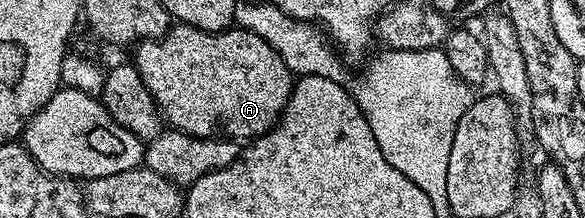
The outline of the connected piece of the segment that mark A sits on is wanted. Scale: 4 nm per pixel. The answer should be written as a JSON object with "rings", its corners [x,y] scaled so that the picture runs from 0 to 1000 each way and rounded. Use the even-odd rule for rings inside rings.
{"rings":[[[297,110],[275,170],[265,188],[244,188],[232,211],[234,248],[224,266],[226,294],[232,303],[238,344],[244,362],[244,381],[251,399],[251,417],[262,440],[262,468],[267,472],[270,505],[284,560],[289,555],[297,596],[306,610],[318,610],[328,628],[361,628],[373,606],[371,573],[379,573],[386,592],[383,606],[398,638],[431,638],[446,628],[474,578],[474,560],[480,546],[480,523],[487,509],[487,477],[494,468],[494,440],[501,413],[504,367],[503,339],[496,335],[491,289],[484,289],[484,271],[477,271],[477,252],[456,197],[450,197],[450,179],[443,179],[443,161],[436,161],[421,133],[407,133],[393,124],[378,151],[362,151],[361,142],[347,142],[340,124],[326,124],[325,115]]]}

